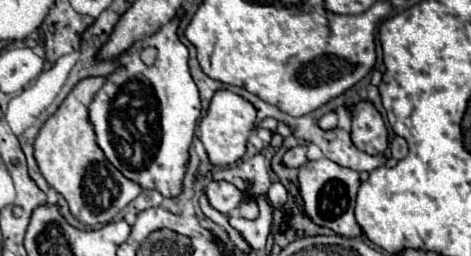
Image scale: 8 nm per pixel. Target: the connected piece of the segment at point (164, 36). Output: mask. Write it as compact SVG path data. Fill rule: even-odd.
M174 16L162 30L146 36L138 44L128 50L130 62L116 68L96 94L94 102L90 104L90 120L96 130L96 140L106 158L132 182L142 188L158 190L162 196L178 196L182 188L182 176L186 172L188 162L188 148L192 144L192 136L196 130L196 122L200 118L200 96L198 88L190 76L188 68L188 48L178 38L178 24L180 16ZM148 46L158 50L154 64L148 68L140 60L140 52Z

